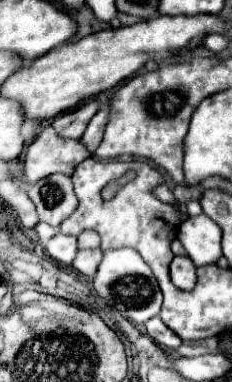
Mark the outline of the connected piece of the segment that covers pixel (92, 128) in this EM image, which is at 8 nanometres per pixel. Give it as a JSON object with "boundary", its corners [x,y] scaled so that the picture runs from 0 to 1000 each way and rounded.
{"boundary":[[[444,275],[427,285],[427,296],[409,296],[409,306],[384,317],[358,359],[349,359],[349,374],[366,380],[366,390],[392,401],[392,411],[409,406],[409,390],[427,385],[435,374],[435,359],[444,359],[444,338],[453,338],[453,317],[461,317],[461,275]]]}

